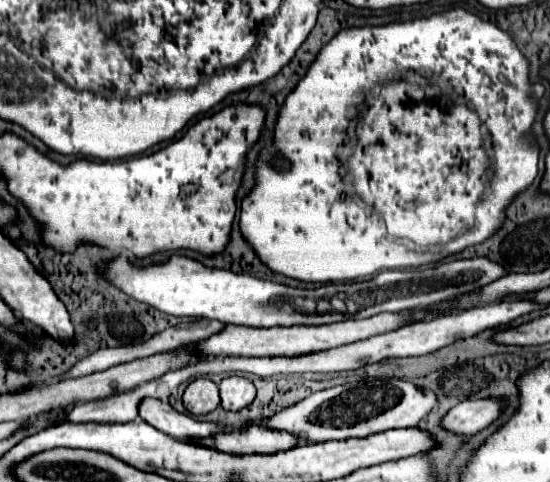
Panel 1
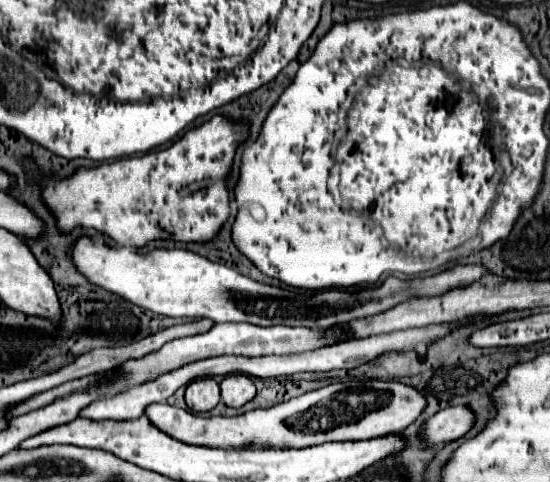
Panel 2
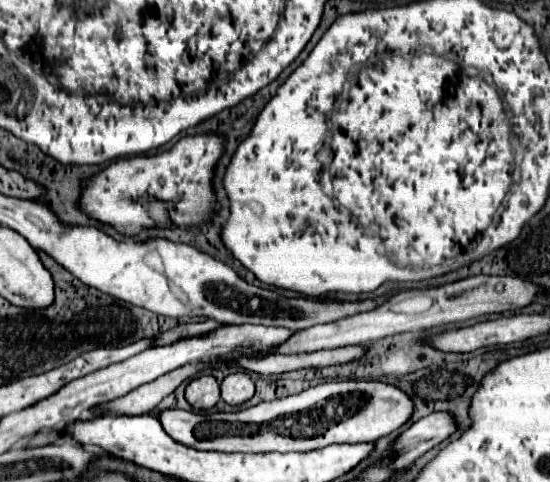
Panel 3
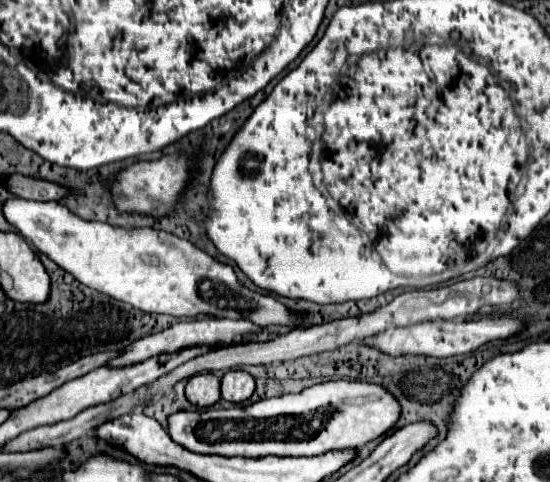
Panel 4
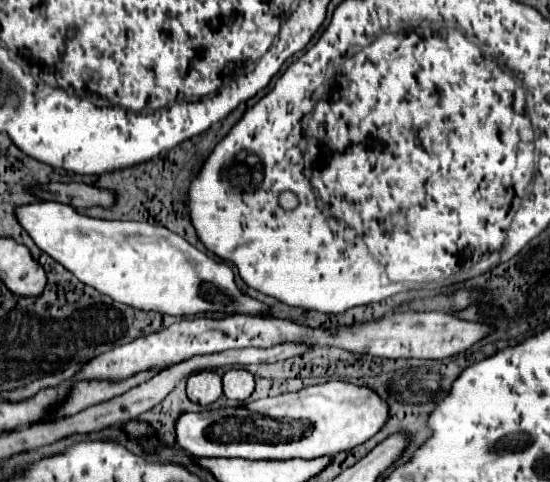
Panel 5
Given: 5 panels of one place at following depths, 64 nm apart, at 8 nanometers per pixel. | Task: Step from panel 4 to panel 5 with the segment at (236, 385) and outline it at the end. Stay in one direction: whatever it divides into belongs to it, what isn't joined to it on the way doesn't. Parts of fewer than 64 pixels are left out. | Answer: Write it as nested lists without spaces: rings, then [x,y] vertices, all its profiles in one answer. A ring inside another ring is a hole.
[[[230,368],[224,378],[224,396],[234,402],[246,402],[254,392],[254,376],[248,370]]]

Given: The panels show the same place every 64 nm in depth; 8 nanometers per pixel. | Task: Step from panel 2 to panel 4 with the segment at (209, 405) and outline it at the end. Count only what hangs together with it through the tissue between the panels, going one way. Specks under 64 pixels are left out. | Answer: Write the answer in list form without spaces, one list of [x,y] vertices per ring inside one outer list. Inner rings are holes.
[[[196,374],[186,384],[186,398],[196,408],[210,408],[220,400],[220,380],[214,374]]]

